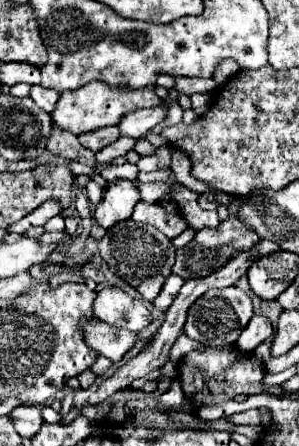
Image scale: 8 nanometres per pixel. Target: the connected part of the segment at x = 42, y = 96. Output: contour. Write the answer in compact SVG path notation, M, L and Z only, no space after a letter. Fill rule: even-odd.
M34 85L32 91L30 91L30 97L34 99L34 103L44 109L46 113L52 113L54 107L56 107L56 101L58 101L58 95L54 89L48 89L48 87L42 87L42 85Z

